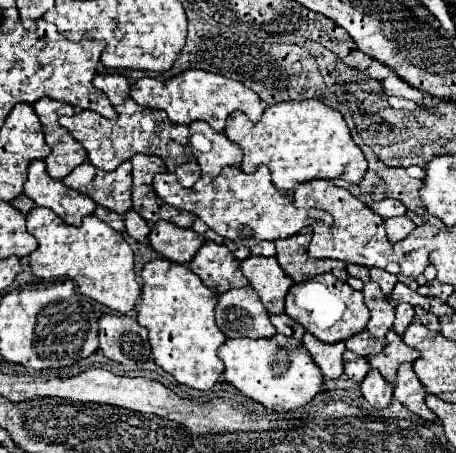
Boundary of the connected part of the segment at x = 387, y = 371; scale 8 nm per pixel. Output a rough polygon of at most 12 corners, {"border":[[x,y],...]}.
{"border":[[401,339],[385,345],[377,355],[369,355],[371,367],[391,383],[397,367],[413,363],[417,351]]}

